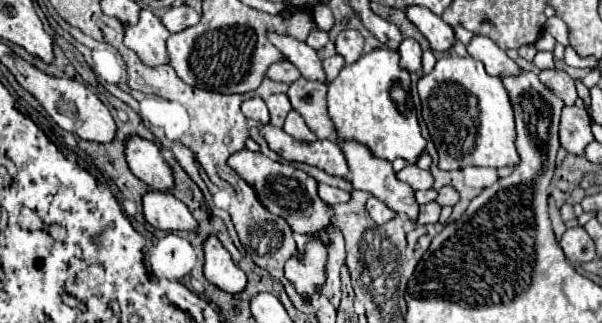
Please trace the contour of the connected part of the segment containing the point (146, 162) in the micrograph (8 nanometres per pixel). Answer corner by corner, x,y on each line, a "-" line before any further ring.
132,137
126,145
126,161
140,181
144,181
156,191
172,193
170,187
174,187
174,173
164,161
158,145
142,137

